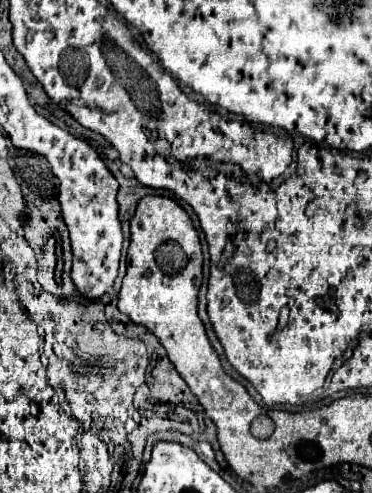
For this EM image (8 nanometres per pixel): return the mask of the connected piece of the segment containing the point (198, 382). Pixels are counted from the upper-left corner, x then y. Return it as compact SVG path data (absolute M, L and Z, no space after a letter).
M146 195L138 201L130 231L128 269L120 289L118 309L160 339L170 361L198 397L206 415L214 421L220 447L232 445L232 449L236 449L236 445L248 437L252 419L265 411L240 383L224 373L220 357L210 345L204 323L198 317L202 249L192 219L174 199Z

